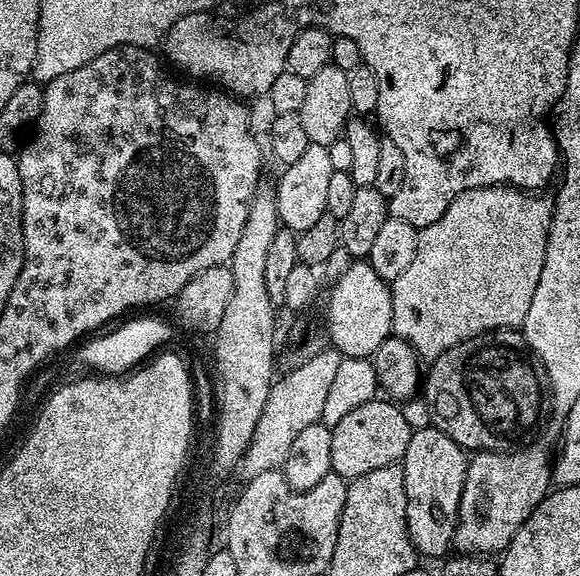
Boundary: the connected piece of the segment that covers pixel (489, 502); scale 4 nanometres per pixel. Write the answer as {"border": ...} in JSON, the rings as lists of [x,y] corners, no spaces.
{"border":[[[534,444],[519,452],[477,453],[466,465],[453,547],[462,554],[501,554],[552,488],[552,456]]]}

